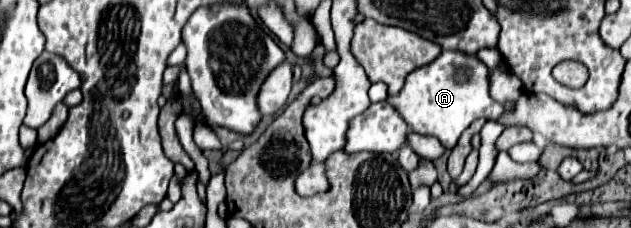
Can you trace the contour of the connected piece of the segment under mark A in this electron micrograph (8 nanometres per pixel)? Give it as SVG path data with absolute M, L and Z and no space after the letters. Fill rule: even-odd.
M444 50L434 62L422 66L408 74L406 84L394 96L388 96L388 102L396 106L402 118L408 122L410 130L424 136L438 138L446 148L454 148L462 132L478 118L498 120L504 116L512 104L500 104L490 96L490 74L492 70L476 56L460 50ZM464 70L464 80L456 80L458 72Z

